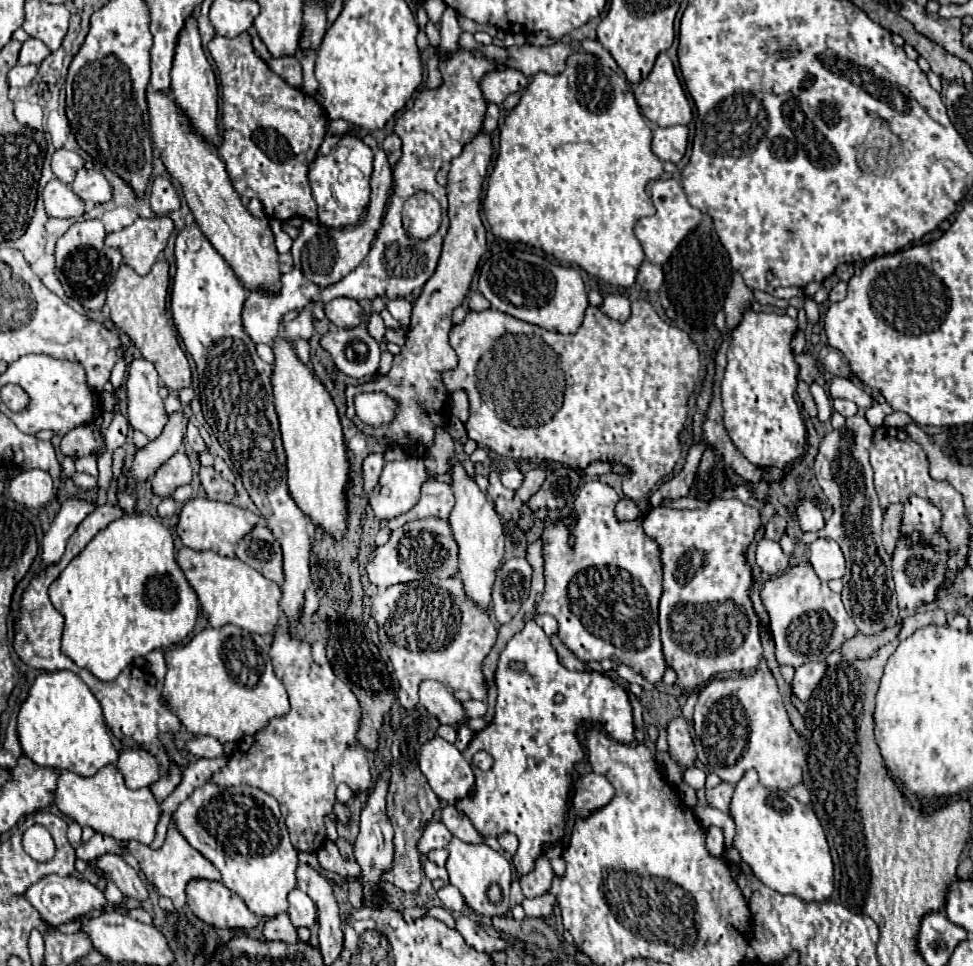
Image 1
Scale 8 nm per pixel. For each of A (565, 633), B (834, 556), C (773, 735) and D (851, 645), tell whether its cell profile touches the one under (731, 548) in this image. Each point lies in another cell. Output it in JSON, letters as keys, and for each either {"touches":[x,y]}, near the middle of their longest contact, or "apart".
{"A":{"touches":[662,589]},"B":"apart","C":{"touches":[728,675]},"D":"apart"}

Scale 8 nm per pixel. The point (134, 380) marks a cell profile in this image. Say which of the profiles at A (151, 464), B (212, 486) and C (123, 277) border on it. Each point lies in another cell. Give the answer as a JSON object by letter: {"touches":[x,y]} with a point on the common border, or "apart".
{"A":{"touches":[162,430]},"B":"apart","C":{"touches":[154,367]}}

